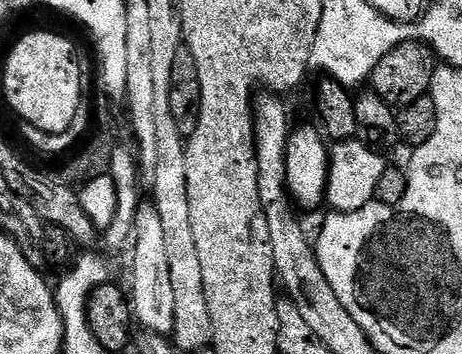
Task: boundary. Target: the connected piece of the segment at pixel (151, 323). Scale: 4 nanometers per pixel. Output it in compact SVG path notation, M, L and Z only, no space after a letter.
M143 201L134 217L132 246L134 242L134 259L130 262L130 286L128 297L132 318L142 325L148 334L173 335L176 324L176 307L172 293L172 275L168 269L168 252L164 245L164 224L160 224L160 212L153 201Z

